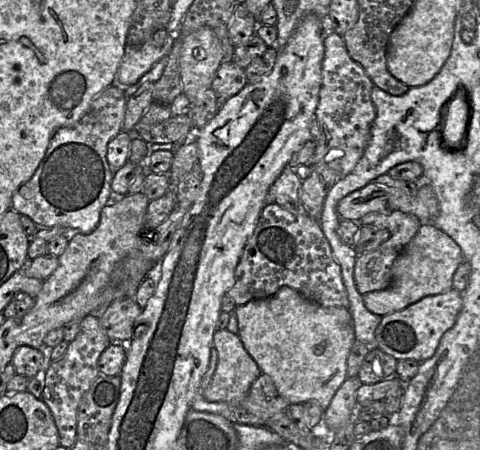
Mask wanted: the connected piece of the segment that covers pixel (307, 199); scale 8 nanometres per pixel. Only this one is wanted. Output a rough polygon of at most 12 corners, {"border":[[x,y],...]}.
{"border":[[326,164],[296,168],[300,199],[319,221],[329,190],[340,179]]}

